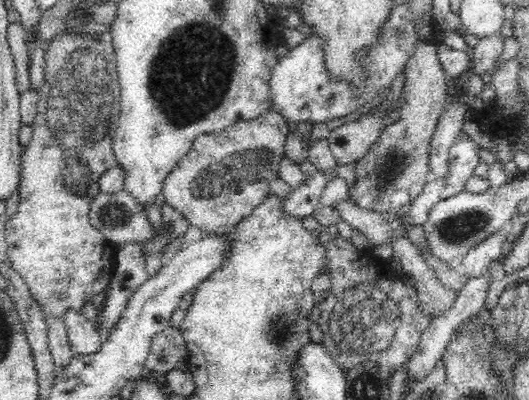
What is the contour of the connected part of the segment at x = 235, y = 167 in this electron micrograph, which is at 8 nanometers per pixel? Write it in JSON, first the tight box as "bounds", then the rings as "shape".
{"bounds":[162,109,289,237],"shape":[[[273,109],[251,120],[239,120],[221,132],[197,136],[191,148],[165,178],[162,188],[165,202],[182,212],[190,224],[200,228],[207,237],[231,230],[235,224],[247,218],[253,212],[253,208],[257,208],[267,198],[267,194],[271,193],[269,185],[278,177],[279,164],[285,156],[287,132],[289,125],[286,118]]]}

